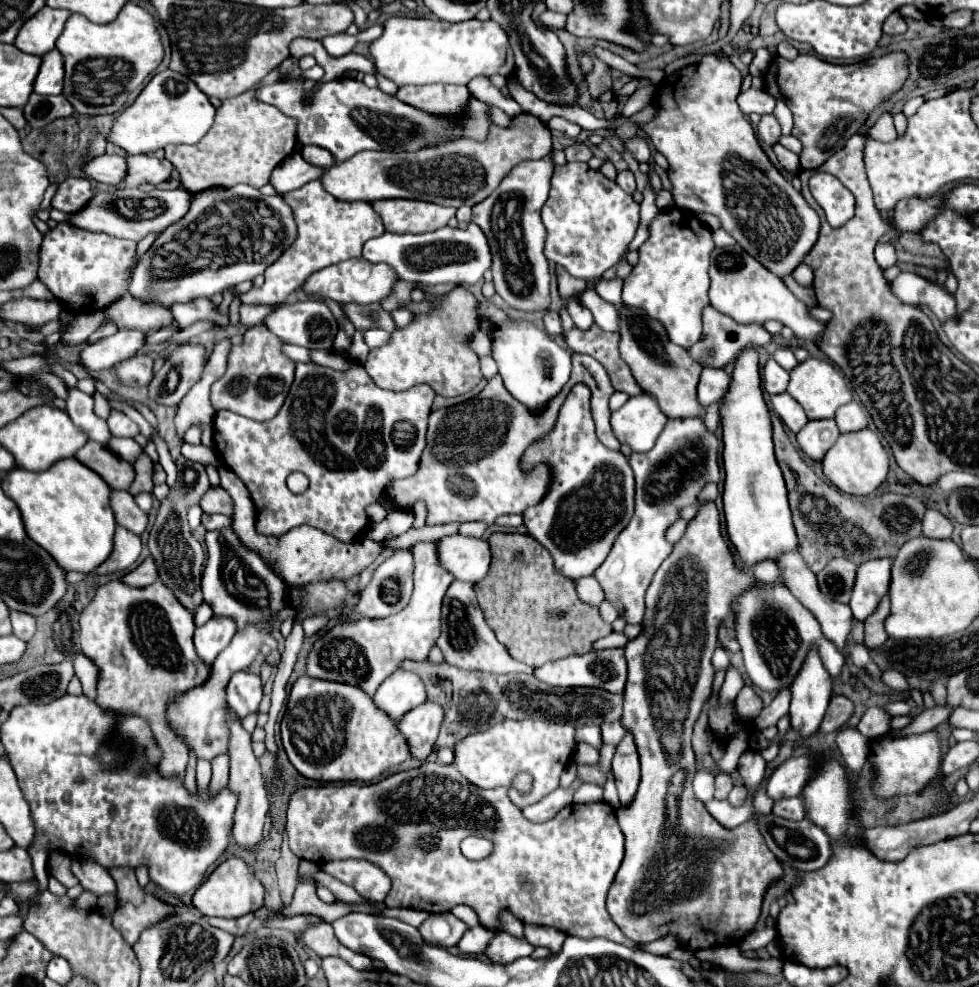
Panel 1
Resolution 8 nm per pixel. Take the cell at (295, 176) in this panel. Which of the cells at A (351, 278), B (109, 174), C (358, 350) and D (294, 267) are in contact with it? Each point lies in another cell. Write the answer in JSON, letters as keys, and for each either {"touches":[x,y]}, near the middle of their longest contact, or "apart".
{"A":"apart","B":"apart","C":"apart","D":{"touches":[301,186]}}

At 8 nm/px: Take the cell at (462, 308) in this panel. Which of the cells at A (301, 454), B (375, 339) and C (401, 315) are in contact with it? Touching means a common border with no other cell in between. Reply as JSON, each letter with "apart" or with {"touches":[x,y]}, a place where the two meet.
{"A":{"touches":[394,390]},"B":{"touches":[383,345]},"C":{"touches":[409,324]}}

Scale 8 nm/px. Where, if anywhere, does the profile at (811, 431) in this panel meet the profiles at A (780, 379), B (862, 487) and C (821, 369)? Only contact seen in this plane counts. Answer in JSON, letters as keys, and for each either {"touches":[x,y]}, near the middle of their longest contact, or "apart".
{"A":"apart","B":{"touches":[831,447]},"C":{"touches":[821,418]}}

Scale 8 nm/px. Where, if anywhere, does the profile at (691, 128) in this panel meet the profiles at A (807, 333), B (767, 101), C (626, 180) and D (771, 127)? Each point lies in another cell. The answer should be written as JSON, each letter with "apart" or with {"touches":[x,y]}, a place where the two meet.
{"A":{"touches":[758,261]},"B":{"touches":[739,106]},"C":"apart","D":{"touches":[756,135]}}

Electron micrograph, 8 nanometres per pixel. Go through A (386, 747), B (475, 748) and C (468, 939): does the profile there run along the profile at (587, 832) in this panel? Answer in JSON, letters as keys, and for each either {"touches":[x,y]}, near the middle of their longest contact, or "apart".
{"A":{"touches":[332,781]},"B":{"touches":[487,789]},"C":{"touches":[486,928]}}

